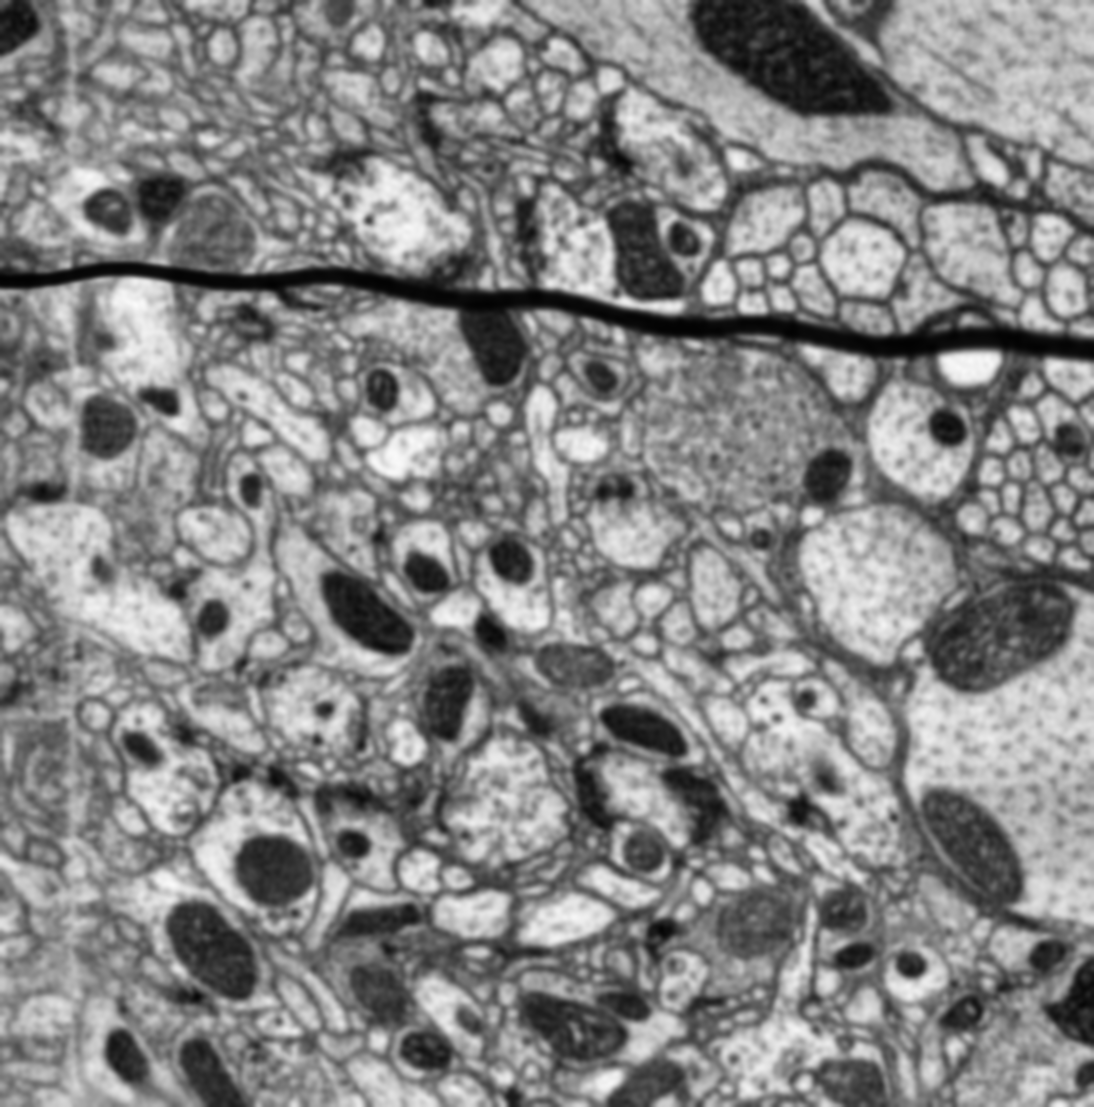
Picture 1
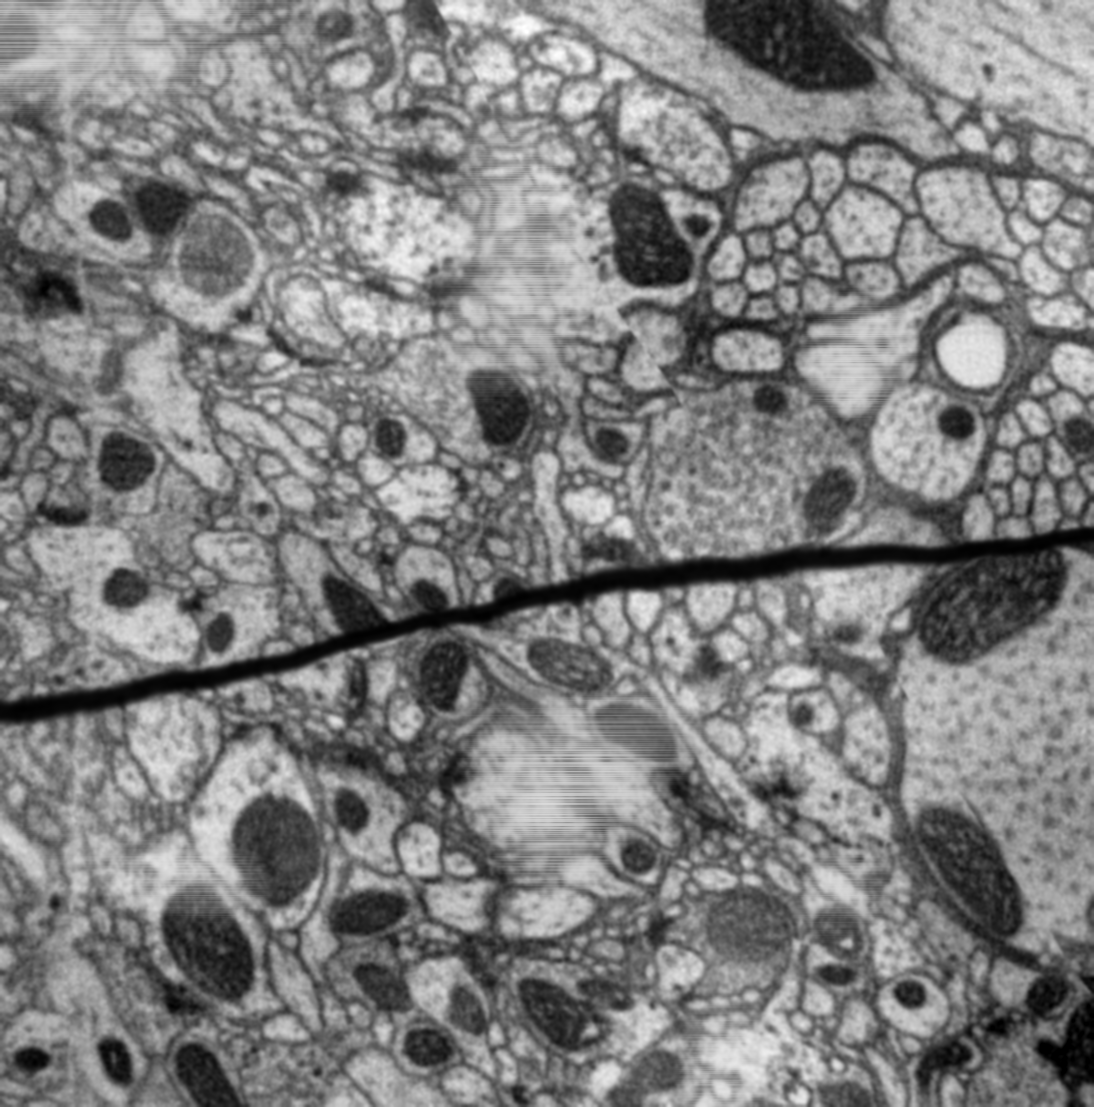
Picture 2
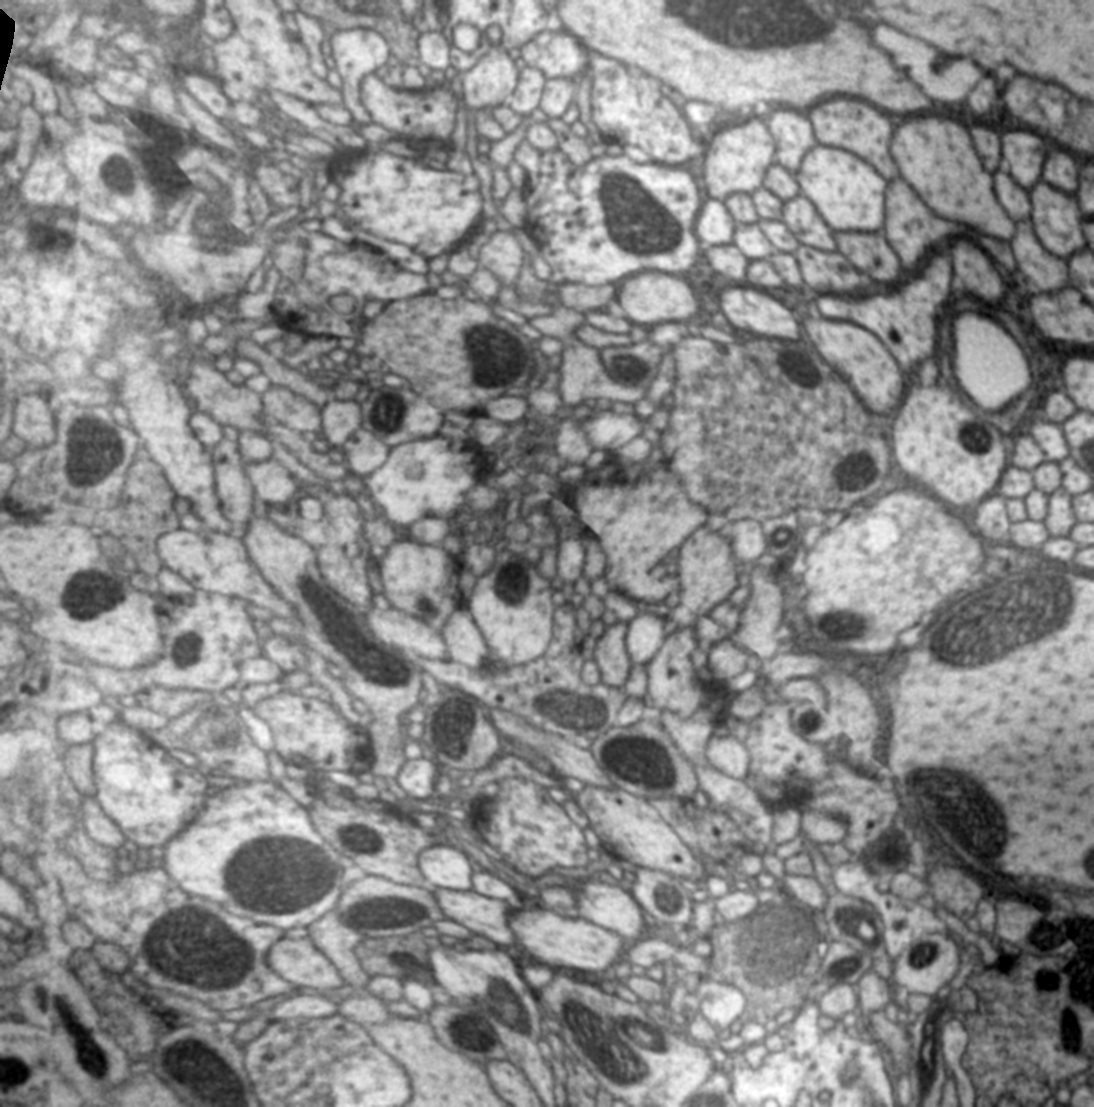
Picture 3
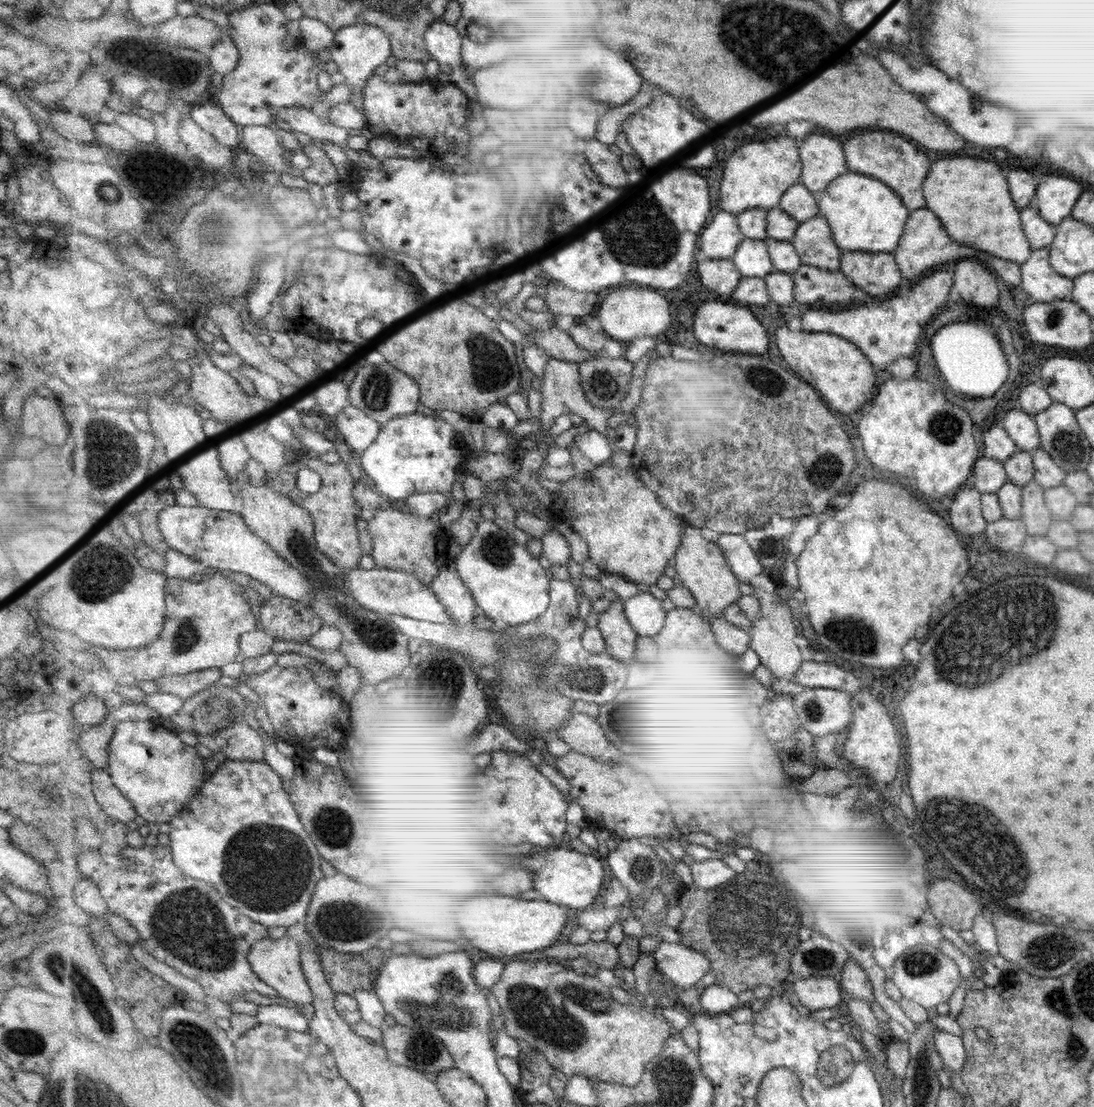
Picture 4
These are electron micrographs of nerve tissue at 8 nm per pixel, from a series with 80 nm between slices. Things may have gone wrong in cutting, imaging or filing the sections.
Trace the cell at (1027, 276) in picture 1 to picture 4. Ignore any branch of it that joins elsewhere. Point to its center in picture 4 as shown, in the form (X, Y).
(1039, 234)

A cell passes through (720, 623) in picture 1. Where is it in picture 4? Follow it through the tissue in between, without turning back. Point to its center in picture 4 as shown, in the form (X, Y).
(705, 571)

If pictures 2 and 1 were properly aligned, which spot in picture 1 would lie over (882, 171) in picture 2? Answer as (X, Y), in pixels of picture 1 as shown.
(888, 198)

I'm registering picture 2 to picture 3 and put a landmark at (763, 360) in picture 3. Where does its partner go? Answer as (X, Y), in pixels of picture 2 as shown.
(734, 399)

